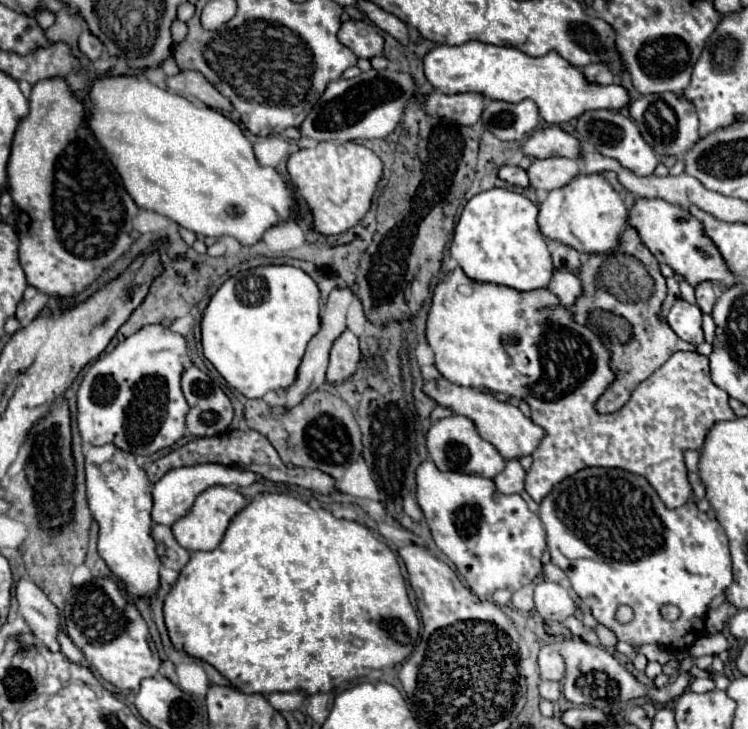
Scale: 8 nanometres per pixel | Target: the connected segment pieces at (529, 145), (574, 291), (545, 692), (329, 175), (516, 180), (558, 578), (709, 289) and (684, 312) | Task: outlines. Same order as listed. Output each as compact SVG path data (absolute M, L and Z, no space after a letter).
M551 126L545 130L537 130L523 146L523 154L533 158L549 158L549 156L565 156L571 160L579 160L583 156L583 148L577 136L561 130L559 126Z
M557 270L547 288L559 298L559 304L565 308L569 308L575 302L575 298L581 294L579 278L567 270Z
M543 680L543 682L539 684L539 694L541 694L545 700L551 700L551 702L559 700L559 696L561 696L559 682L549 682L549 680Z
M319 142L315 148L293 152L287 162L287 172L313 216L313 230L329 236L347 232L369 212L383 164L373 150L361 144Z
M501 166L499 168L499 178L505 180L507 184L511 184L511 186L519 186L519 188L527 188L529 186L525 170L519 168L519 166Z
M549 562L543 570L545 570L545 574L547 574L547 580L549 580L549 582L559 582L559 584L563 584L563 582L567 580L565 572L563 572L559 566L551 564L551 562Z
M709 280L699 282L699 284L695 286L695 294L697 294L697 306L699 306L703 312L711 312L713 304L715 304L715 298L717 298L713 284L711 284Z
M677 298L669 310L669 326L681 340L693 346L699 346L703 342L701 310L681 298Z

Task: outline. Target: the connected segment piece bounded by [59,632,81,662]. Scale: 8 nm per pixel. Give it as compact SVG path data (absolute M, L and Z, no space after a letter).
M65 632L59 634L59 644L61 644L61 652L63 652L71 662L79 662L79 660L81 660L79 648L71 642L71 638L69 638Z

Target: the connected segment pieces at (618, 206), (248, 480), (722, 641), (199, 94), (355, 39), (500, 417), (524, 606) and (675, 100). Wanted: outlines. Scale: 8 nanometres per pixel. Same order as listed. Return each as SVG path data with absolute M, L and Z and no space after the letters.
M577 174L569 184L549 190L547 198L539 204L539 228L549 240L563 242L567 246L577 248L579 252L607 252L619 242L619 232L627 222L627 208L621 196L613 190L613 186L601 174Z
M197 464L197 466L185 466L177 470L169 470L155 486L153 486L153 522L157 524L175 524L179 518L187 516L195 498L211 488L211 486L251 486L257 480L257 476L249 470L223 466L223 464Z
M705 633L701 635L689 651L696 657L700 656L717 656L718 654L727 651L729 648L727 638L717 633Z
M181 70L175 76L167 78L167 90L181 94L181 96L191 96L197 102L209 106L209 108L221 108L225 112L231 110L231 104L225 96L221 96L213 84L207 82L207 78L197 72L197 70Z
M347 20L339 28L339 40L355 52L357 58L375 58L383 54L383 36L377 26L363 20Z
M437 378L437 380L427 380L423 384L423 394L427 394L431 400L435 400L439 406L449 408L453 414L461 414L465 418L469 418L479 436L487 442L491 442L499 454L507 460L511 458L519 458L525 454L533 454L533 450L537 448L537 444L543 438L543 428L533 424L529 418L525 418L521 414L521 410L509 402L499 402L491 392L483 392L483 390L475 390L471 386L459 386L453 384L445 378Z
M525 586L523 590L517 590L511 598L511 604L517 608L517 610L523 610L523 612L531 612L533 610L533 586Z
M677 92L641 96L639 100L633 100L629 104L629 114L637 122L645 142L651 144L651 148L659 156L661 154L673 154L673 156L685 154L691 148L691 142L695 142L695 138L699 138L695 106Z

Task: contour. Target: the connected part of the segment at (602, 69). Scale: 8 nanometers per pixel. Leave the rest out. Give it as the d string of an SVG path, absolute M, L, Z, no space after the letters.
M593 62L593 64L587 64L583 68L583 74L587 80L595 82L595 84L611 84L613 82L613 74L611 70L607 68L605 62Z

